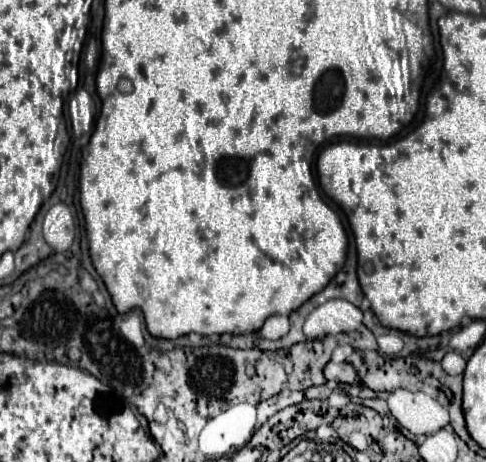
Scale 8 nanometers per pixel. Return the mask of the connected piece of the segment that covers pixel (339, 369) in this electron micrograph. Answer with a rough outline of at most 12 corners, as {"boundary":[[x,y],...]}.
{"boundary":[[351,364],[325,366],[325,378],[337,384],[353,384],[357,372]]}

